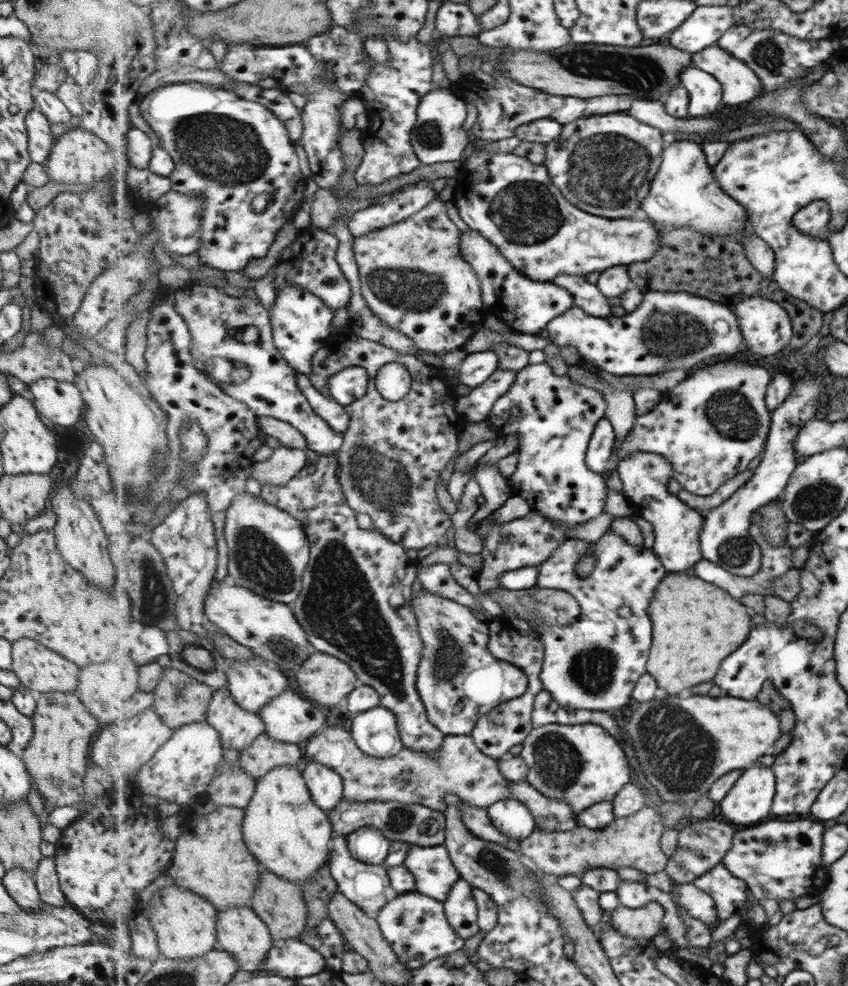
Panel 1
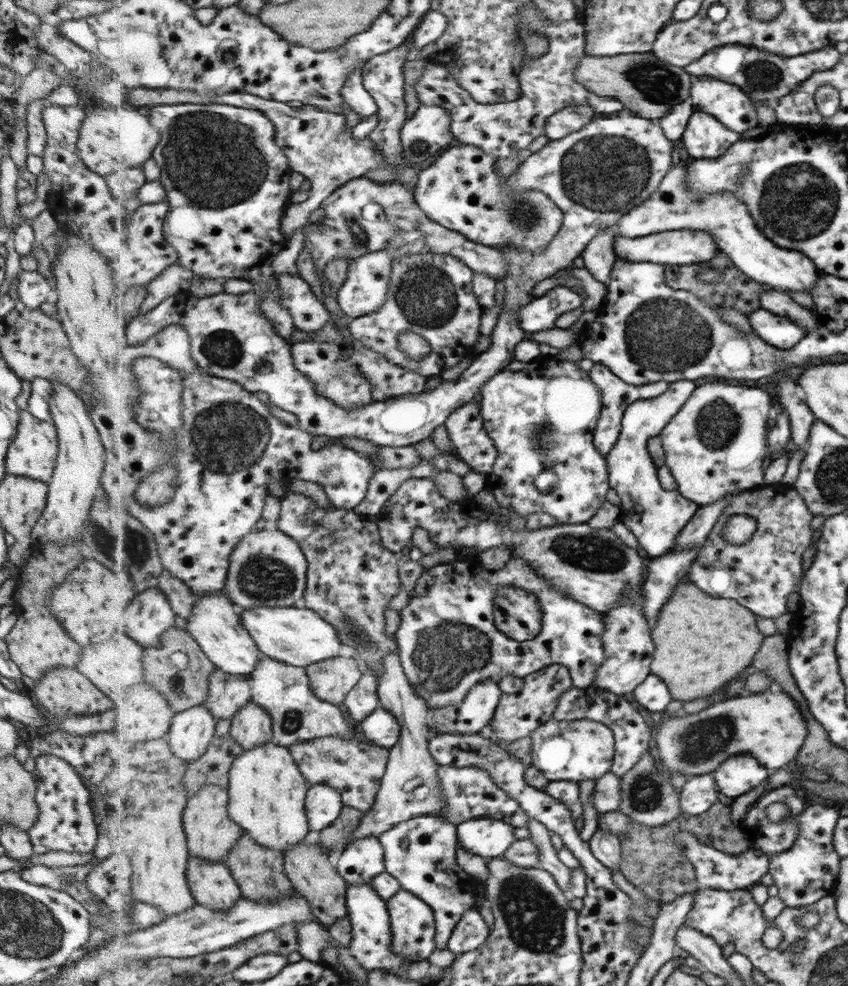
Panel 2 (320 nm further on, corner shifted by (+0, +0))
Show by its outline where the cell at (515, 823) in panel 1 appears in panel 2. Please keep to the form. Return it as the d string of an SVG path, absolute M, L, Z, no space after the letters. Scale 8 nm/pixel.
M495 819L469 820L457 825L458 845L471 854L486 859L505 856L517 842L515 826L509 821Z

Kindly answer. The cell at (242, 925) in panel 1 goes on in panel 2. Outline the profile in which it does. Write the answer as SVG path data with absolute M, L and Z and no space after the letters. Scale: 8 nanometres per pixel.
M190 857L186 873L196 902L215 912L229 912L243 897L242 888L223 861Z

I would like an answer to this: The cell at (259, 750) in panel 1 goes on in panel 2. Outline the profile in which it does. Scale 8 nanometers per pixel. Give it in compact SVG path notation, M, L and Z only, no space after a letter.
M251 700L232 718L229 734L245 751L251 750L274 739L272 716Z

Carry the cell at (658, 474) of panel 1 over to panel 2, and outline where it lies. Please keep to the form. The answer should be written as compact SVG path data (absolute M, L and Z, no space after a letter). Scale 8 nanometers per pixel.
M691 380L675 382L661 396L639 400L628 406L623 416L619 440L606 455L610 467L610 487L621 500L622 522L639 539L640 548L652 558L671 552L670 548L674 546L679 533L691 522L700 507L678 490L663 488L658 477L659 468L647 450L647 440L661 436L674 416L686 406L695 388L697 384Z

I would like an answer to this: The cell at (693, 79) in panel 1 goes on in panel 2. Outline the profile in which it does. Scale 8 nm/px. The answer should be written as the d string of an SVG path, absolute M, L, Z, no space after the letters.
M696 110L684 132L684 148L695 160L719 158L742 139L742 133L732 131L720 120L702 110Z

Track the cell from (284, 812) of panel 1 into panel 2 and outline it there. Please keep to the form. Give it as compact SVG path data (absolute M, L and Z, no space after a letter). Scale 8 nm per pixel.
M269 741L251 750L244 750L241 756L233 761L229 785L227 790L230 794L228 806L230 818L237 821L244 829L245 834L251 836L258 844L265 846L265 848L271 848L271 850L286 853L289 848L305 842L305 836L311 831L306 810L306 797L311 785L303 777L298 762L291 754L290 747L284 747Z

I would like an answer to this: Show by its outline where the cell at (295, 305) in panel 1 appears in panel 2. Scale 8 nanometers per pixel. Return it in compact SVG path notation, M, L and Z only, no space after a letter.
M163 104L163 106L153 106L149 110L145 110L151 117L152 123L159 129L162 139L155 147L153 159L162 168L160 180L166 186L168 195L166 201L169 203L170 209L164 220L165 238L177 249L179 253L180 265L193 271L197 276L205 279L247 279L255 283L266 285L265 293L259 297L259 308L263 312L263 316L273 324L275 332L279 336L285 337L287 340L291 338L291 334L295 330L299 330L291 313L281 305L281 285L279 285L279 274L273 272L273 260L275 256L287 248L288 237L282 233L282 218L285 216L286 209L290 206L289 197L291 196L290 180L294 170L290 167L290 160L287 158L283 149L275 142L276 128L273 122L267 118L259 109L247 110L247 108L237 108L231 104Z

